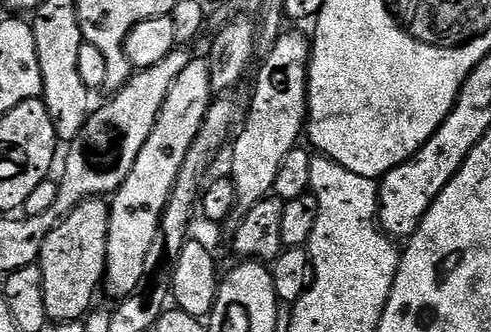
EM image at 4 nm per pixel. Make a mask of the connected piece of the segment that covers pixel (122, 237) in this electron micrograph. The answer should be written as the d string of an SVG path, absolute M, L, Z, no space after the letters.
M191 59L188 67L174 77L172 87L168 87L168 99L160 107L156 127L148 135L148 143L140 147L128 179L112 194L110 206L110 223L108 225L108 255L106 256L106 275L104 289L121 299L137 294L143 284L154 241L158 230L162 228L162 216L168 199L176 187L180 167L188 156L188 147L200 135L204 115L210 109L212 94L215 92L210 82L209 60Z

